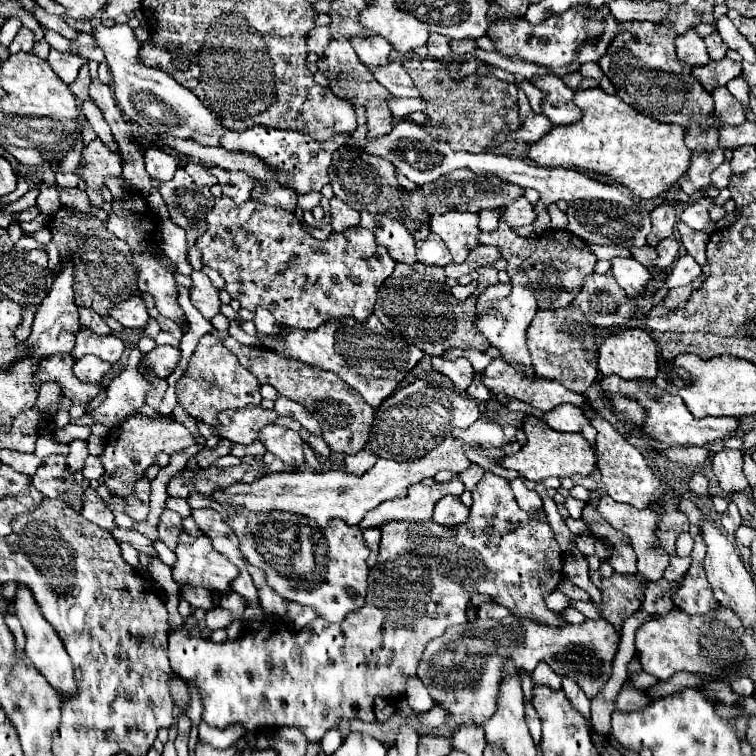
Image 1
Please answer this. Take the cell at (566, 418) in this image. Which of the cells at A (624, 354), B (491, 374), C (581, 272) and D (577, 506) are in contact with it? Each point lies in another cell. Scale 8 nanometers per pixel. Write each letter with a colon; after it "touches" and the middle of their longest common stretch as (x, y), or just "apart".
A: apart
B: touches (561, 404)
C: apart
D: apart

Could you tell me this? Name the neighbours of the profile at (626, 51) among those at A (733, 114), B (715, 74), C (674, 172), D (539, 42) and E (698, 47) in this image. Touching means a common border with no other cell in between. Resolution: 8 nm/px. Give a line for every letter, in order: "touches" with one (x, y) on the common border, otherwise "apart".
A: touches (713, 102)
B: touches (699, 82)
C: touches (647, 114)
D: touches (610, 43)
E: touches (676, 54)

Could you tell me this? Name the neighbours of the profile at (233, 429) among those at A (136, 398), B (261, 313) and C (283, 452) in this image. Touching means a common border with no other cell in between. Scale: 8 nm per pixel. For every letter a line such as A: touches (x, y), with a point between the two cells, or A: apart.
A: apart
B: apart
C: touches (262, 429)

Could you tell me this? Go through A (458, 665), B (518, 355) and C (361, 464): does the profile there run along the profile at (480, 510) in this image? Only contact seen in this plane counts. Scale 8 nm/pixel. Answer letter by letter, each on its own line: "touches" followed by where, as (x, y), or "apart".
A: touches (433, 638)
B: apart
C: apart

